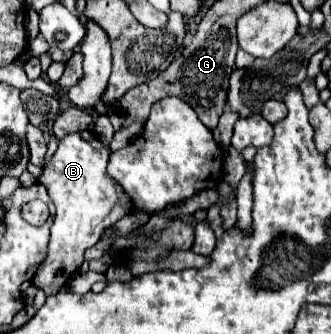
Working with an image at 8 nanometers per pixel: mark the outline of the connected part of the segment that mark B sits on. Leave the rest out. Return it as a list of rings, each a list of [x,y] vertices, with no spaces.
[[[68,134],[58,142],[58,150],[48,162],[40,182],[48,188],[48,194],[56,206],[56,216],[50,226],[48,252],[40,268],[36,270],[32,284],[52,296],[68,286],[72,276],[84,262],[84,252],[92,248],[102,234],[114,226],[122,216],[134,214],[132,198],[106,176],[110,148],[96,138],[82,138],[82,134]]]

